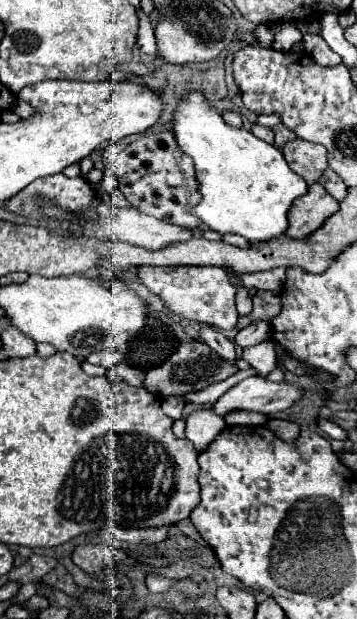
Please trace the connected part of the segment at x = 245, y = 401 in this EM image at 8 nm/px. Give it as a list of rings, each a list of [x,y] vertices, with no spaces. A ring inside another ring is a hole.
[[[251,376],[241,380],[231,390],[227,390],[217,402],[211,404],[211,410],[215,410],[215,414],[219,416],[237,410],[249,410],[249,412],[273,416],[277,412],[287,410],[299,398],[301,398],[301,390],[297,386],[291,386],[287,382],[275,384],[271,380]]]

